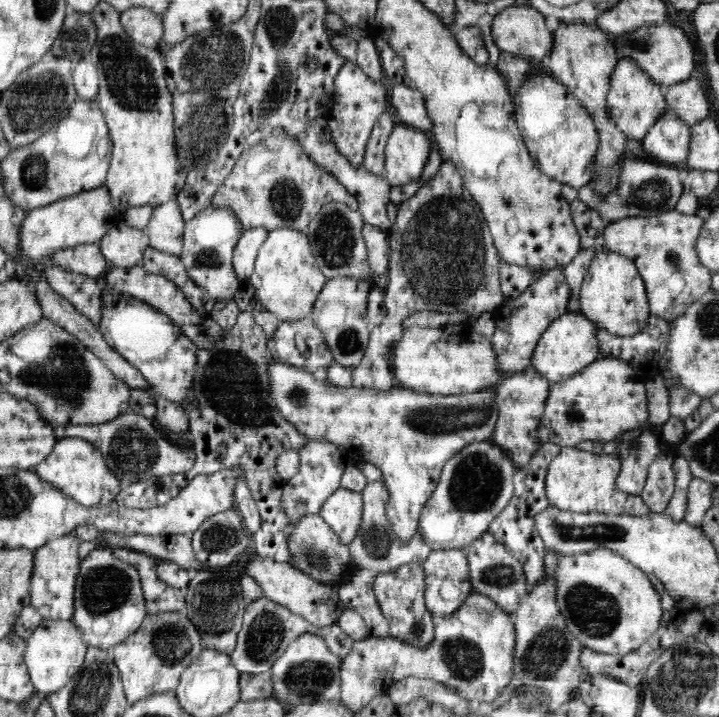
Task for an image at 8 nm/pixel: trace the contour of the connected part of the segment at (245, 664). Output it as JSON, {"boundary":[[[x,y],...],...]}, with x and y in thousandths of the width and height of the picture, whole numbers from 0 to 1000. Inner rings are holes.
{"boundary":[[[364,831],[344,841],[338,856],[338,873],[331,881],[330,898],[320,919],[335,940],[364,940],[377,936],[381,923],[395,914],[406,895],[427,883],[439,886],[442,880],[444,874],[437,874],[424,862]]]}

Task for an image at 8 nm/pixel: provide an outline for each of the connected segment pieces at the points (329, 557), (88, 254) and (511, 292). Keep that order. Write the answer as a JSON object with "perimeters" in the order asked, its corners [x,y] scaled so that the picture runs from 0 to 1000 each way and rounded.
{"perimeters":[[[[426,717],[426,721],[417,722],[408,738],[402,738],[403,756],[401,763],[406,768],[406,780],[409,788],[417,791],[417,795],[426,796],[428,803],[452,810],[462,805],[471,805],[471,795],[477,788],[477,778],[484,773],[484,763],[478,763],[471,748],[465,738],[451,727],[445,717]]],[[[136,339],[104,343],[100,347],[81,349],[70,357],[70,367],[102,381],[115,382],[140,392],[154,368],[145,360]]],[[[695,360],[694,392],[701,417],[720,417],[757,379],[759,375],[754,372],[737,375],[737,372],[720,371]]]]}

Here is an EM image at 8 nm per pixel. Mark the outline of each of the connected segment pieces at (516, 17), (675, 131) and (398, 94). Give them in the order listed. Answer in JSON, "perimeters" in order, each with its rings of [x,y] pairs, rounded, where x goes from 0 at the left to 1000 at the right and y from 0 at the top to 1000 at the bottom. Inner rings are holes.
{"perimeters":[[[[707,7],[683,31],[683,53],[697,73],[758,88],[769,66],[769,46],[759,36],[757,21],[740,7]]],[[[928,155],[903,176],[892,198],[897,220],[933,232],[950,229],[960,212],[960,180],[950,167]]],[[[562,114],[541,117],[545,124],[542,142],[551,151],[551,159],[558,173],[594,185],[601,179],[601,169],[595,163],[592,144],[587,130],[576,121],[569,121]]]]}

